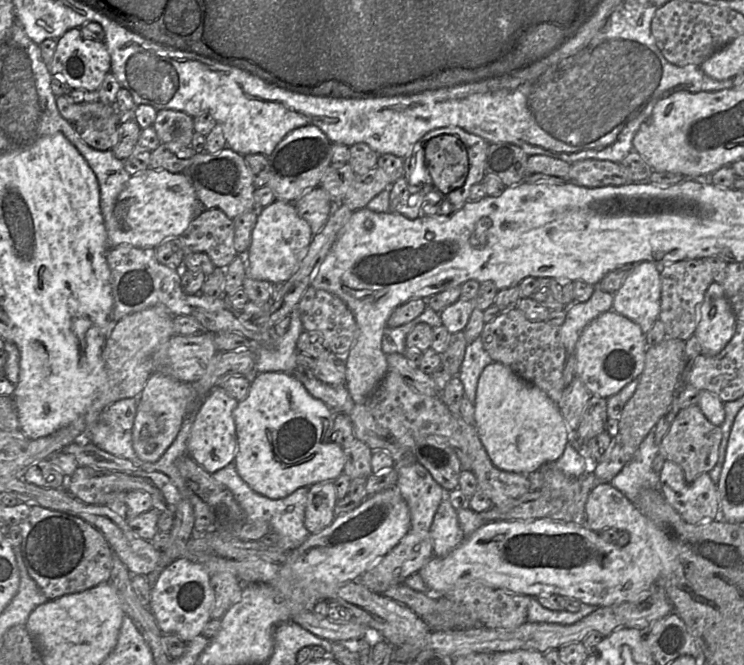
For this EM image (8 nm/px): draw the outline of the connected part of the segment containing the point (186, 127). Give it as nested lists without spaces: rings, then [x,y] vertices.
[[[160,110],[153,123],[160,144],[172,144],[177,148],[190,147],[194,135],[193,118],[175,110]]]

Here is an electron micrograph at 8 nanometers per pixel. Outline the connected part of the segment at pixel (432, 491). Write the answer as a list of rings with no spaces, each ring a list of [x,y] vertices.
[[[417,462],[397,467],[397,490],[408,505],[409,531],[429,531],[435,513],[445,497],[444,489]]]

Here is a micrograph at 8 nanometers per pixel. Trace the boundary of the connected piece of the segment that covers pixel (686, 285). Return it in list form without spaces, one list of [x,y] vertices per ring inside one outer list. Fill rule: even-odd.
[[[683,259],[662,268],[659,319],[664,324],[667,336],[686,341],[694,334],[705,292],[713,281],[705,259]]]

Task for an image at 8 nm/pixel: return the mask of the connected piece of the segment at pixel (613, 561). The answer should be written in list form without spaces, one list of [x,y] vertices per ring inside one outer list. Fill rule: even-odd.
[[[597,482],[590,491],[586,506],[585,506],[585,519],[584,524],[577,523],[566,523],[560,521],[554,521],[547,518],[540,518],[534,520],[510,520],[510,521],[493,521],[487,522],[477,530],[475,530],[470,536],[466,537],[465,540],[453,549],[445,557],[432,556],[424,566],[418,571],[422,580],[428,587],[431,595],[437,595],[437,593],[447,593],[454,589],[456,586],[465,586],[469,583],[479,582],[492,588],[498,588],[506,590],[515,594],[524,596],[531,596],[537,598],[540,595],[557,594],[563,597],[571,597],[581,604],[592,605],[596,607],[607,607],[623,602],[631,602],[642,597],[646,597],[650,591],[657,591],[654,588],[657,581],[661,576],[664,576],[664,572],[671,571],[672,563],[672,548],[670,547],[666,537],[662,531],[640,510],[634,503],[628,500],[619,490],[613,487],[609,483]],[[606,528],[613,528],[616,530],[626,530],[630,535],[629,543],[624,547],[619,547],[616,543],[608,543],[603,540],[598,534]]]

